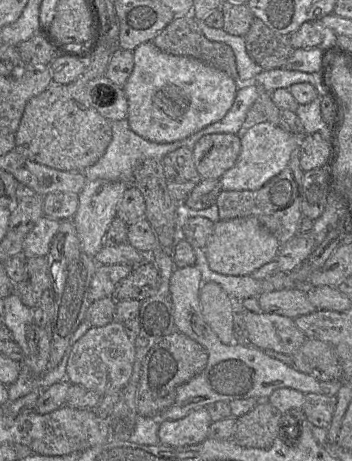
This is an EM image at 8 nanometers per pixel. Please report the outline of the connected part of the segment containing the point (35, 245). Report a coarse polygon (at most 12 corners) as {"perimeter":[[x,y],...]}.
{"perimeter":[[43,215],[27,234],[22,255],[47,257],[61,220]]}

